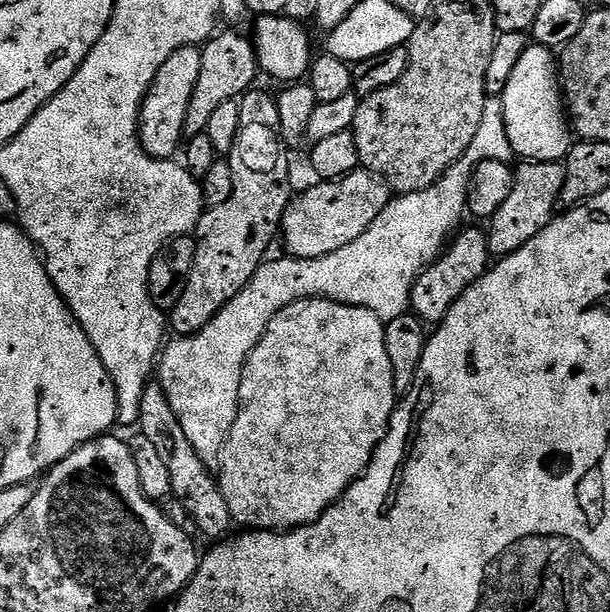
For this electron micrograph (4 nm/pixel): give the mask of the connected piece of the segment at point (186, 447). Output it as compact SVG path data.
M149 384L146 392L142 392L138 430L146 436L146 440L154 443L158 457L166 464L170 472L172 498L180 501L181 508L192 517L193 524L206 537L211 540L223 539L234 526L226 496L222 496L217 475L200 459L198 452L194 452L194 444L186 440L186 432L182 424L178 424L178 416L174 416L174 408L170 408L170 400L159 384Z

